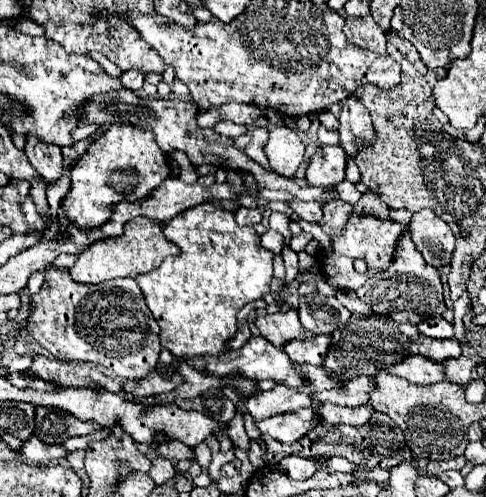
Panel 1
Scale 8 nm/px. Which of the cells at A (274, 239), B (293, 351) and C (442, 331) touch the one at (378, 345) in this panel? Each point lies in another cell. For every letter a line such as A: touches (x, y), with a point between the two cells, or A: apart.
A: apart
B: touches (328, 350)
C: touches (430, 336)

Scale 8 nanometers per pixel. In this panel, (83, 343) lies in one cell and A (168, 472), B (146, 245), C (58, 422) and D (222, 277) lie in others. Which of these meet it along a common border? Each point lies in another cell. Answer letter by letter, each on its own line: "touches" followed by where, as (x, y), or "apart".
A: apart
B: touches (97, 282)
C: apart
D: touches (150, 311)

